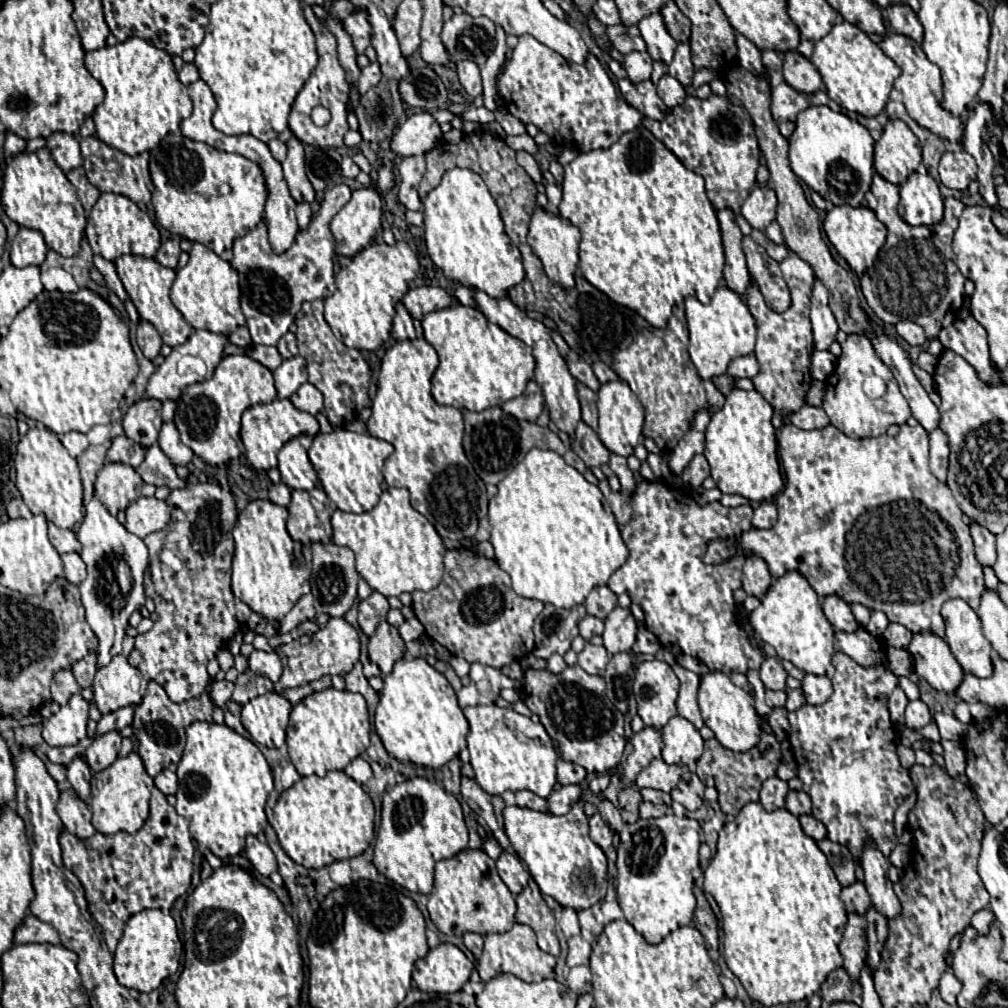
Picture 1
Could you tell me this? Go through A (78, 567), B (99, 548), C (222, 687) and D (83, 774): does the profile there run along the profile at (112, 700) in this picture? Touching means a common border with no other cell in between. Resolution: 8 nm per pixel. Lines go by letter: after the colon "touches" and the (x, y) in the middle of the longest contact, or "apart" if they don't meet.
A: apart
B: touches (110, 660)
C: apart
D: apart

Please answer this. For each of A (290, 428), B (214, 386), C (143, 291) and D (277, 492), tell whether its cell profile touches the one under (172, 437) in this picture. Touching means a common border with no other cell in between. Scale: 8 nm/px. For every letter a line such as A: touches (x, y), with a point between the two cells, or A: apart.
A: apart
B: touches (180, 437)
C: apart
D: apart

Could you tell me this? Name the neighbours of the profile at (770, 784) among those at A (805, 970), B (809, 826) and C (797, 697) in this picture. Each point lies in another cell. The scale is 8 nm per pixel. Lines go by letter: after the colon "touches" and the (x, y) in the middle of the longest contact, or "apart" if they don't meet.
A: touches (767, 809)
B: apart
C: apart

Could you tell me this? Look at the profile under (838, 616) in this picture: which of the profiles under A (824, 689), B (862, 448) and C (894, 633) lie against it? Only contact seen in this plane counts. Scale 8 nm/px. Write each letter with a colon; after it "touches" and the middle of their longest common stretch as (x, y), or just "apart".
A: apart
B: touches (838, 595)
C: apart

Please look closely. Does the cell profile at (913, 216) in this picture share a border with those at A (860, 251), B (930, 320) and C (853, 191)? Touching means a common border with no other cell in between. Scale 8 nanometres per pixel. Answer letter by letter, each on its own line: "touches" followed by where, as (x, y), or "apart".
A: apart
B: touches (910, 223)
C: apart

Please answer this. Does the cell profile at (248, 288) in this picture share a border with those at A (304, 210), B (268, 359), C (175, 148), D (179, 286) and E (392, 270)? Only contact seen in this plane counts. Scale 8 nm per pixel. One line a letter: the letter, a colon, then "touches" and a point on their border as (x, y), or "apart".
A: touches (307, 225)
B: touches (263, 344)
C: touches (246, 232)
D: touches (240, 292)
E: touches (334, 290)

